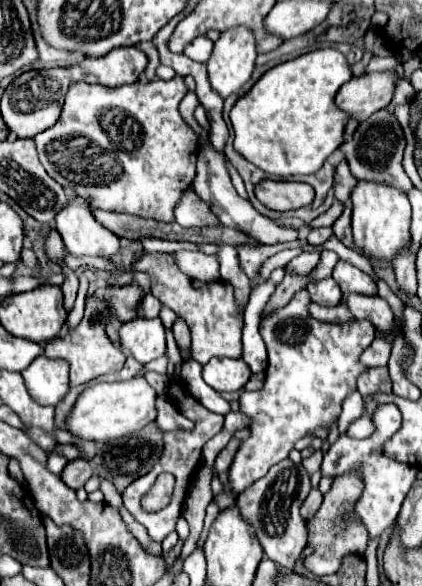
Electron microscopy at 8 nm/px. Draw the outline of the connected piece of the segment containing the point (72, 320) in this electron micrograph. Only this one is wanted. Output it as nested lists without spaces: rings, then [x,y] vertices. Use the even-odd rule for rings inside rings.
[[[84,273],[78,276],[79,279],[79,288],[77,292],[77,297],[74,303],[74,307],[71,312],[68,313],[65,325],[72,329],[75,328],[84,316],[85,310],[85,302],[87,299],[87,291],[88,291],[88,279],[84,275]]]

